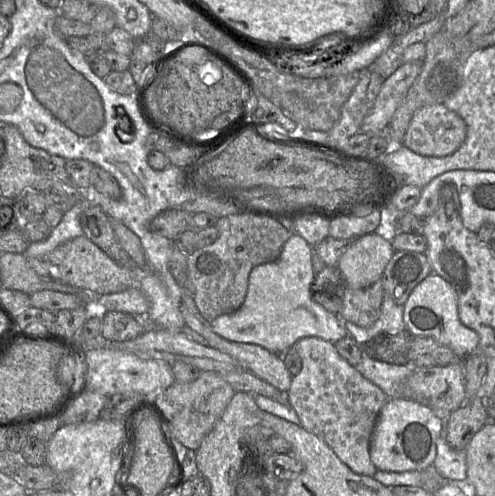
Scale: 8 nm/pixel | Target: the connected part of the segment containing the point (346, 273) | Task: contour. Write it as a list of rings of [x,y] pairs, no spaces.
[[[372,232],[353,241],[337,265],[348,287],[366,288],[382,279],[394,253],[389,240]]]

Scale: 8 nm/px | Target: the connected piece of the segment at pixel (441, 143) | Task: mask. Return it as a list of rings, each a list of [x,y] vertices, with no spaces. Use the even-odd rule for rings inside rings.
[[[435,104],[414,112],[402,144],[424,156],[443,157],[454,153],[466,134],[465,121],[457,113]]]

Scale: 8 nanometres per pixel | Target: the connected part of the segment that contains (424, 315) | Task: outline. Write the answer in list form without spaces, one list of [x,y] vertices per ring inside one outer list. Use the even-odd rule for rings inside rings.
[[[436,273],[429,274],[410,293],[404,305],[404,323],[412,335],[431,337],[449,347],[460,358],[476,351],[479,335],[459,318],[458,295],[453,286]]]

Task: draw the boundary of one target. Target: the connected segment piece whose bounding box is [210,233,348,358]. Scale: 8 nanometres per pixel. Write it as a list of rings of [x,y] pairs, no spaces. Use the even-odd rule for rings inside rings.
[[[292,233],[285,242],[277,260],[252,269],[249,275],[247,294],[242,306],[238,310],[221,315],[210,322],[212,330],[228,341],[259,345],[282,358],[283,354],[302,338],[317,337],[335,343],[347,336],[347,321],[340,315],[328,312],[311,298],[310,287],[315,278],[312,257],[313,247],[301,236]]]

